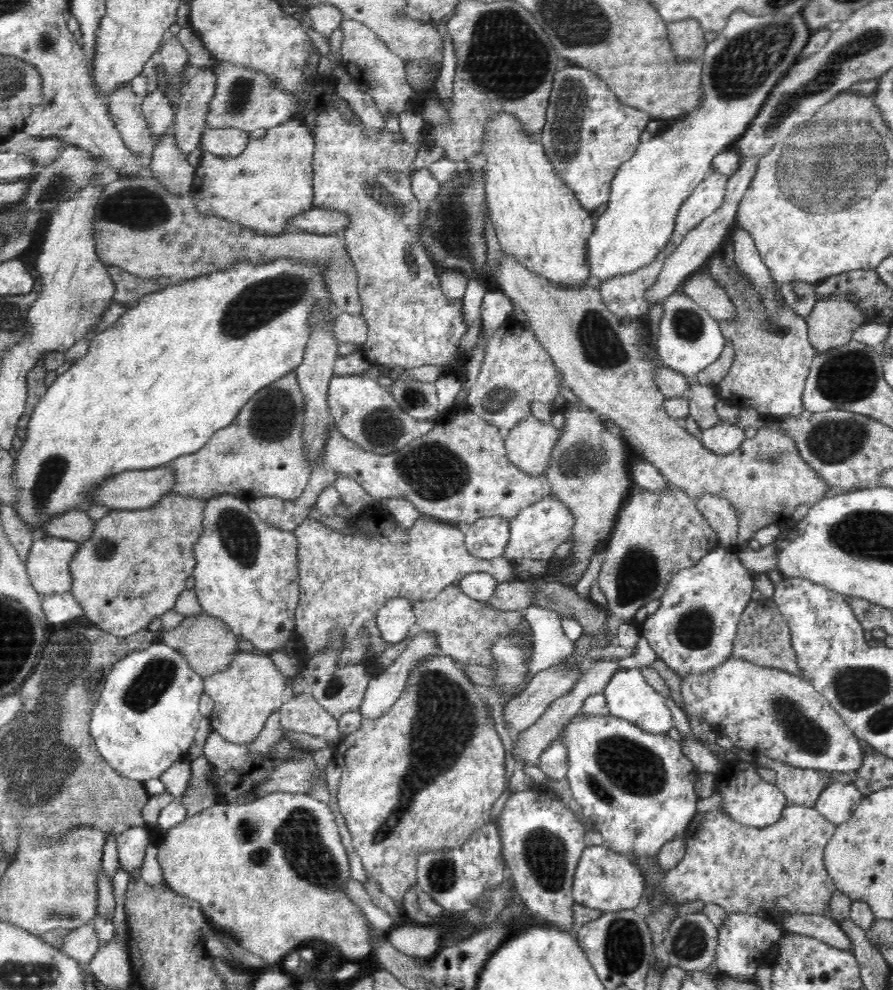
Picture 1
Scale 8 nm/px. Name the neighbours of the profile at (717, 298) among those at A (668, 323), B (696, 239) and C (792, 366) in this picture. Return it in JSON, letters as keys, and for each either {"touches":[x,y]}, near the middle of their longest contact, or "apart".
{"A":{"touches":[700,306]},"B":{"touches":[689,275]},"C":{"touches":[728,301]}}

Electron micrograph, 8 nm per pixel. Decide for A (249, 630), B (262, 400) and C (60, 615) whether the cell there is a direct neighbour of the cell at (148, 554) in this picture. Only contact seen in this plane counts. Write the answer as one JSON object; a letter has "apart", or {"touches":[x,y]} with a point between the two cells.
{"A":{"touches":[197,537]},"B":{"touches":[189,497]},"C":{"touches":[79,605]}}

